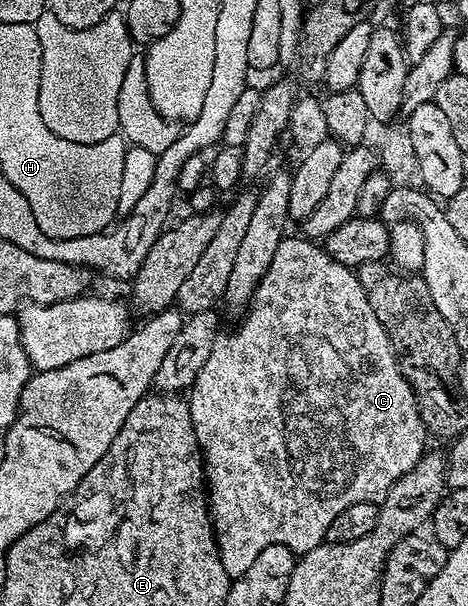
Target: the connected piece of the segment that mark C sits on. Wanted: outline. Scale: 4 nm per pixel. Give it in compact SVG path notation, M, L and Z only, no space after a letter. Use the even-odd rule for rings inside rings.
M303 236L291 237L284 237L283 242L277 244L273 264L269 264L269 272L265 272L257 284L250 307L242 315L243 323L232 334L220 333L213 344L212 355L200 372L197 388L189 394L193 428L199 448L203 451L205 485L209 495L211 524L215 528L215 542L219 546L221 564L225 564L225 572L233 580L240 578L253 565L253 560L257 560L257 556L273 544L289 548L296 556L322 546L329 532L329 524L333 524L333 519L340 512L345 512L349 504L382 502L389 488L393 488L393 484L397 484L397 480L401 480L401 476L405 476L405 472L409 472L409 468L413 468L428 449L429 435L423 426L415 393L401 372L387 329L381 320L377 320L365 296L365 288L361 288L358 273L352 267L333 260L322 245Z

